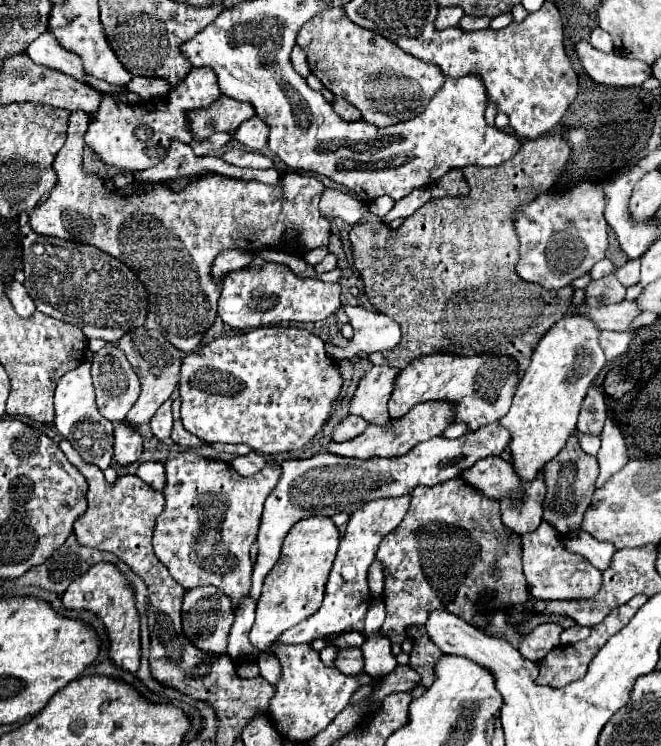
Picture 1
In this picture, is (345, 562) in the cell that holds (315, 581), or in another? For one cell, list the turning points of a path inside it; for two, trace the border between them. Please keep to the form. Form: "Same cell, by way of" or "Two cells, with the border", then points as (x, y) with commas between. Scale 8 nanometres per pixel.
Two cells, with the border (274, 644), (286, 630), (310, 618), (321, 607), (328, 577), (333, 567), (342, 536)

